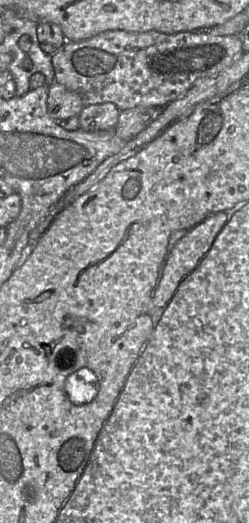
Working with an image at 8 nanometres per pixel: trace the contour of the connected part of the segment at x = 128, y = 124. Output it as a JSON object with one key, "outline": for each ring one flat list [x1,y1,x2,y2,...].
{"outline":[[138,106,121,111,114,127,116,135,122,140,131,140,158,117,161,109,152,106]]}

